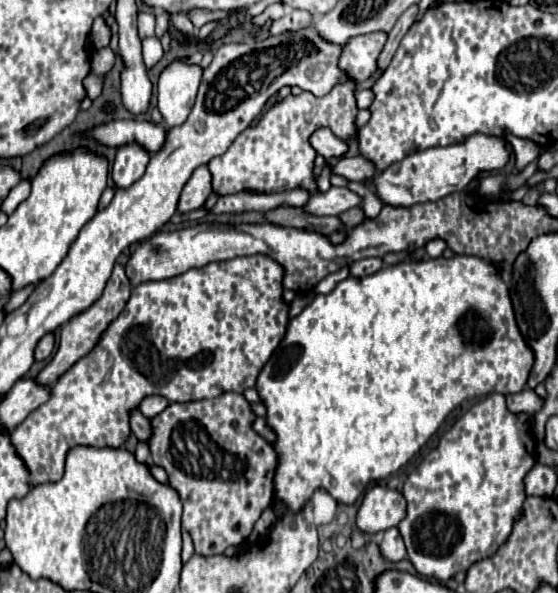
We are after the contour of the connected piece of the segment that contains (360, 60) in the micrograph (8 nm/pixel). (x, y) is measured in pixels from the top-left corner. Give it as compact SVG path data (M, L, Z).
M373 32L351 38L339 58L339 66L357 82L367 80L377 70L377 56L387 40L387 34Z

